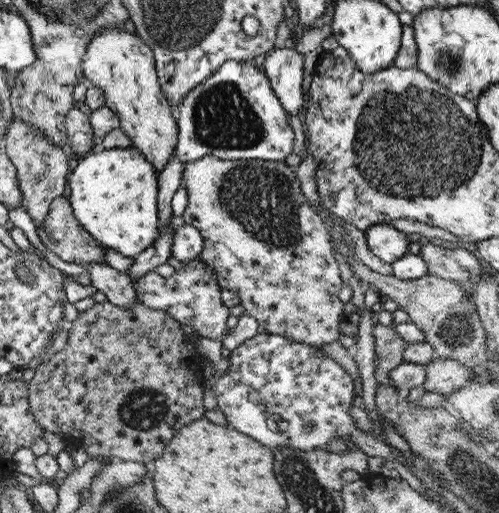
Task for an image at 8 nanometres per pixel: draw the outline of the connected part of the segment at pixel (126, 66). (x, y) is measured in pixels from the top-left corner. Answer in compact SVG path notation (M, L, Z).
M101 29L85 47L85 58L81 63L86 85L97 86L103 92L104 105L119 121L119 129L129 137L131 146L159 173L177 143L177 124L173 107L163 96L152 51L140 38L122 29Z

